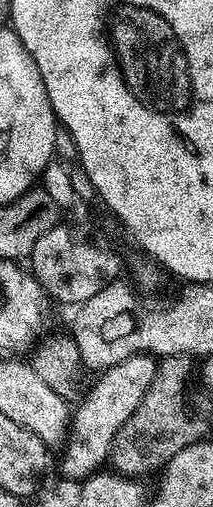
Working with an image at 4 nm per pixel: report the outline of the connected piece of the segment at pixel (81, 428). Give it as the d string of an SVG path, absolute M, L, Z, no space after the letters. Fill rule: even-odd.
M136 354L119 364L100 371L97 383L84 395L71 414L71 443L69 455L61 462L60 473L66 478L84 480L96 474L110 461L113 441L119 428L139 408L151 380L157 375L158 359L152 354Z

